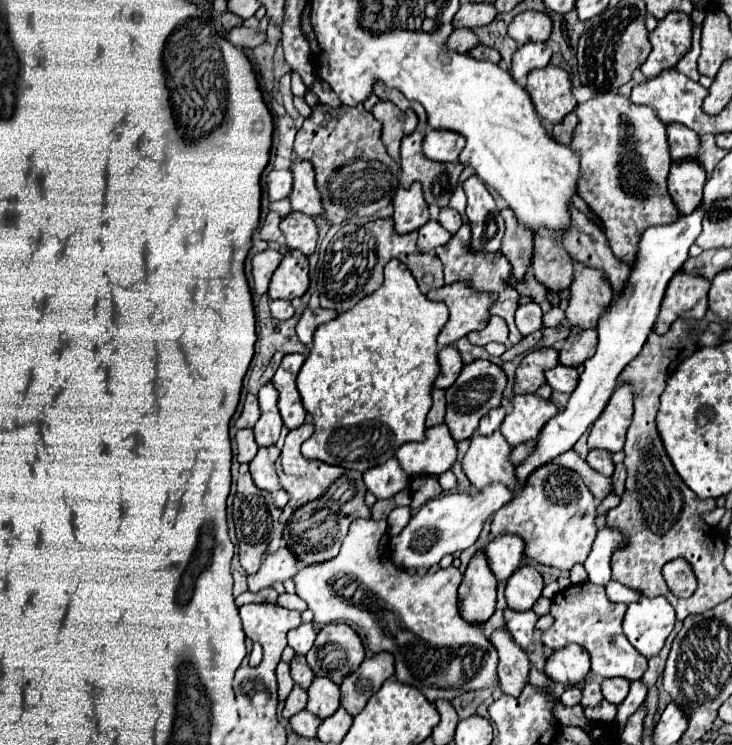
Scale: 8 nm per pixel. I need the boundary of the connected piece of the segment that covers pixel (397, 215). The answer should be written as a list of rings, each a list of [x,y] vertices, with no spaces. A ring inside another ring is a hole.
[[[414,183],[410,189],[400,187],[392,203],[394,203],[394,225],[398,233],[418,231],[430,219],[420,183]]]

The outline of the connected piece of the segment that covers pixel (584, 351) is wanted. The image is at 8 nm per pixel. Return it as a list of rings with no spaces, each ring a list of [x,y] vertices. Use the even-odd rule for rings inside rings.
[[[572,329],[570,337],[564,341],[564,347],[560,351],[560,363],[566,367],[582,365],[596,353],[596,343],[598,343],[598,335],[594,329],[588,331]]]

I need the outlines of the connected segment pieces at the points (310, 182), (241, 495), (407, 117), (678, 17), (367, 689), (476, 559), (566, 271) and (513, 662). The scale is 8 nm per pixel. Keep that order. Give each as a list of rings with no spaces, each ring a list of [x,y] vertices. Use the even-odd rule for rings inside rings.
[[[298,159],[290,165],[290,169],[292,169],[292,177],[294,177],[292,193],[288,195],[292,209],[306,213],[306,215],[312,215],[312,217],[322,215],[324,209],[322,209],[322,203],[320,203],[320,193],[314,185],[312,163]]]
[[[250,473],[240,475],[238,479],[238,491],[234,495],[234,525],[236,525],[236,539],[238,539],[238,555],[240,555],[240,565],[244,567],[246,573],[256,573],[260,569],[262,557],[270,545],[272,533],[276,531],[276,525],[280,523],[282,509],[274,505],[274,499],[270,493],[264,493],[264,489],[256,489]]]
[[[378,101],[372,109],[372,115],[384,125],[382,141],[388,149],[388,155],[398,163],[398,149],[404,135],[410,135],[418,125],[418,115],[412,109],[400,111],[392,101]]]
[[[668,13],[650,33],[652,53],[640,67],[646,79],[658,77],[664,69],[672,69],[688,51],[692,39],[692,21],[684,13]]]
[[[378,653],[370,659],[364,659],[360,669],[344,679],[342,689],[342,707],[350,715],[358,715],[368,699],[382,687],[386,679],[394,675],[394,657],[392,653]]]
[[[484,549],[470,559],[464,579],[458,587],[460,615],[472,623],[484,623],[496,609],[496,577],[490,571]]]
[[[534,235],[532,271],[534,277],[554,293],[568,289],[572,283],[570,255],[558,241],[550,239],[548,235]]]
[[[500,627],[492,633],[492,643],[500,655],[500,663],[498,663],[500,689],[506,695],[518,697],[524,683],[528,681],[530,659],[526,655],[526,651],[520,645],[516,645],[516,641],[512,641],[512,635],[506,633],[504,627]]]

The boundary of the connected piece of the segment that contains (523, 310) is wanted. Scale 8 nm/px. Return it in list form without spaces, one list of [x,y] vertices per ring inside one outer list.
[[[526,303],[520,305],[516,311],[516,327],[520,329],[522,335],[530,335],[538,329],[544,329],[544,321],[542,321],[542,309],[536,303]]]

